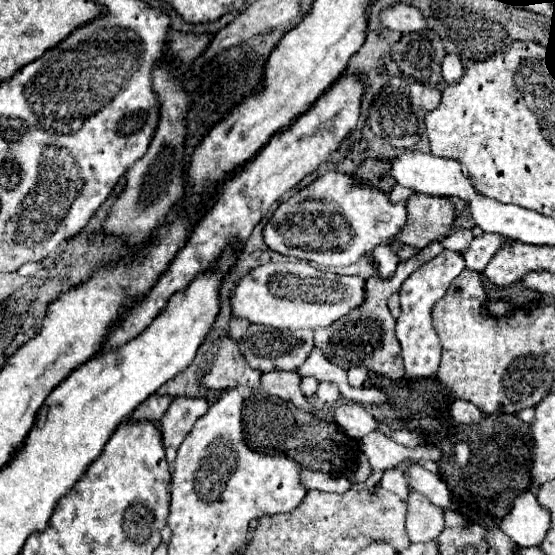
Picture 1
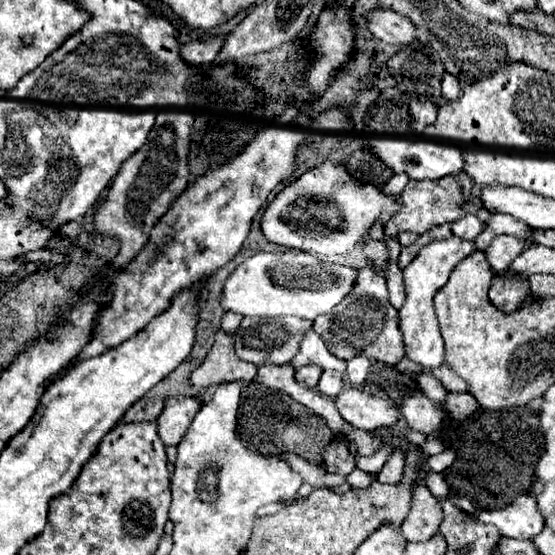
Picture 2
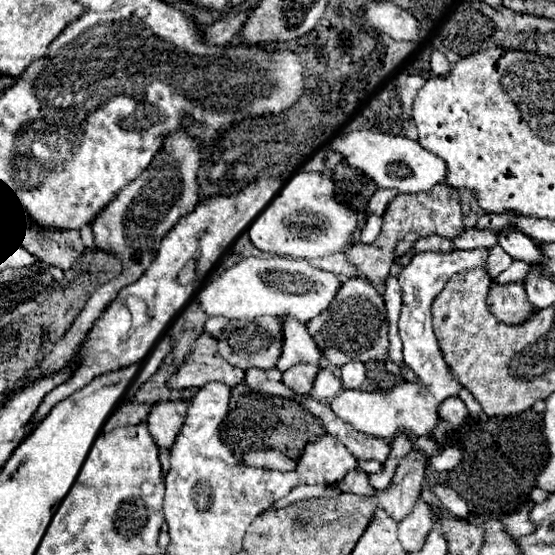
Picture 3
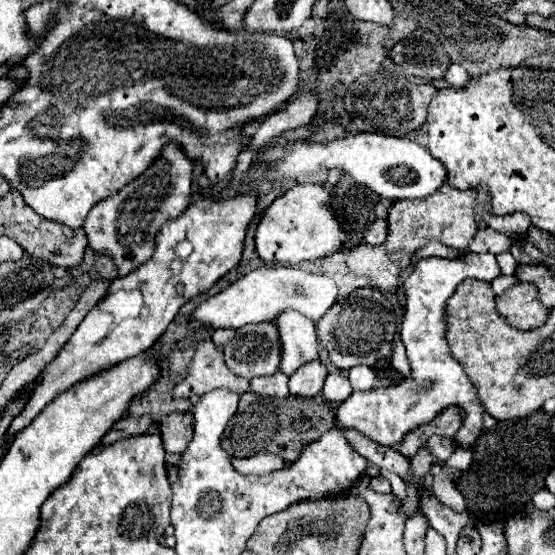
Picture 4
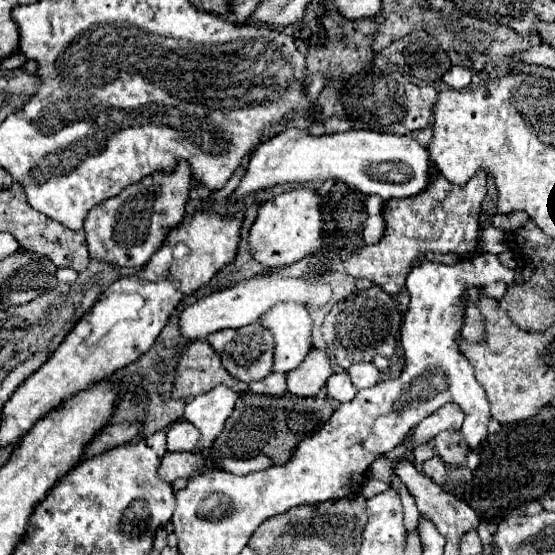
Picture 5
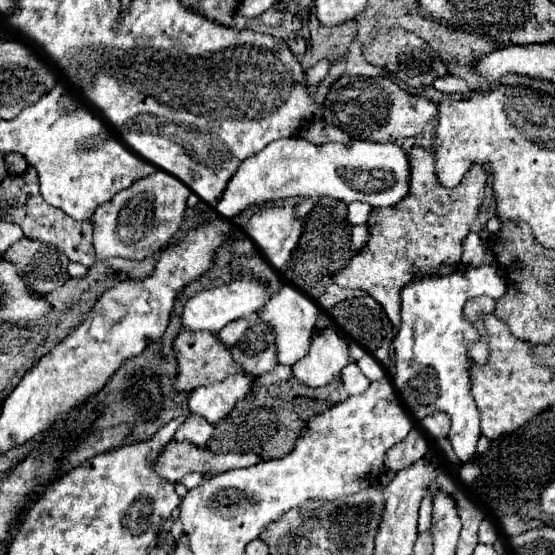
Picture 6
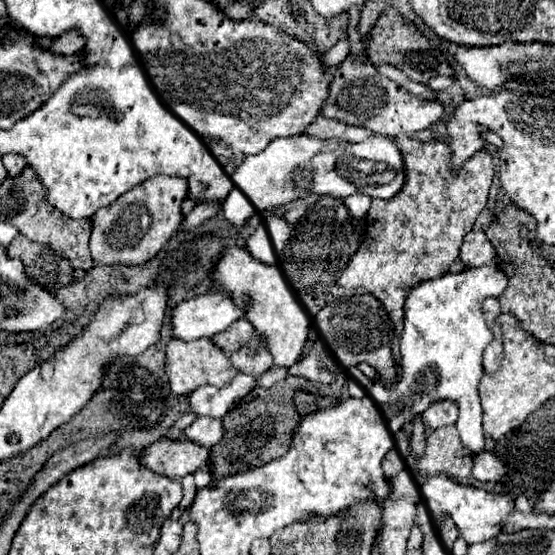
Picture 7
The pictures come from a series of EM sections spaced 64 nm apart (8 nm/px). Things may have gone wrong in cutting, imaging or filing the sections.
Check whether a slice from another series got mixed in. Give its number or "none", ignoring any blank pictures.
none

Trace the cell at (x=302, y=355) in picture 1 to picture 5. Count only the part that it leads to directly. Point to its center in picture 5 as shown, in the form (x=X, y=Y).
(x=250, y=358)

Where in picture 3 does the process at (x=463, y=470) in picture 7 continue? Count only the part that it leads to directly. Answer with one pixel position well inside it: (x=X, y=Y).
(x=429, y=444)

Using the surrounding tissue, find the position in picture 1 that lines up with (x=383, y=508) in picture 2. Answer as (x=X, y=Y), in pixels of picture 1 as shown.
(x=383, y=513)

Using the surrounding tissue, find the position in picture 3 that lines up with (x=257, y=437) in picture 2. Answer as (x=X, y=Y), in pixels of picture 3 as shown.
(x=250, y=438)

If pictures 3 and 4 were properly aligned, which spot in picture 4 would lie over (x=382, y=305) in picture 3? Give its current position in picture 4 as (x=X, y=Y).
(x=388, y=309)

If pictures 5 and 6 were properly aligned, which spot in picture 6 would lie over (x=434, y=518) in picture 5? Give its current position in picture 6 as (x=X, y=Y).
(x=450, y=504)

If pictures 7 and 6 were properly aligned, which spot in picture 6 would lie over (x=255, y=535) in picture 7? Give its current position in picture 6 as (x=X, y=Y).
(x=252, y=536)

